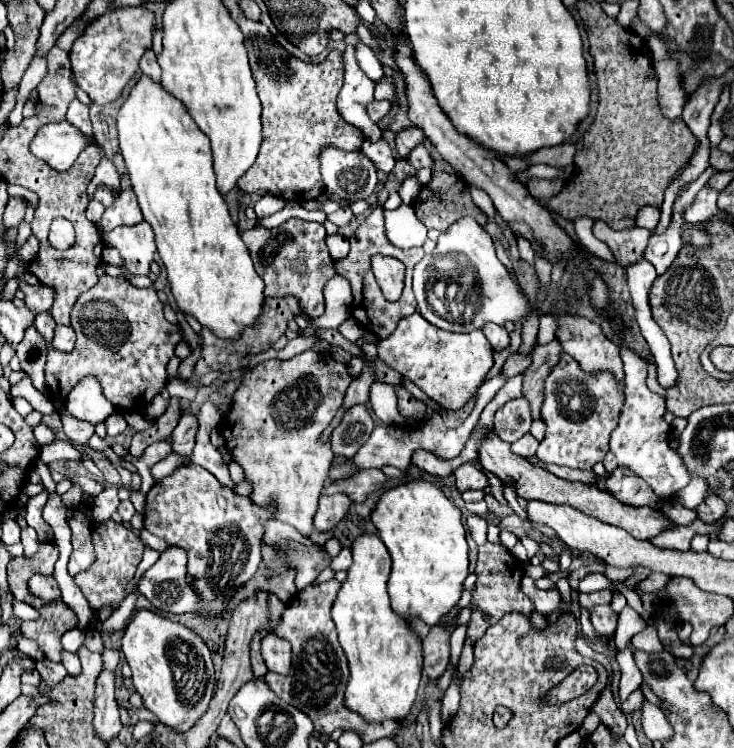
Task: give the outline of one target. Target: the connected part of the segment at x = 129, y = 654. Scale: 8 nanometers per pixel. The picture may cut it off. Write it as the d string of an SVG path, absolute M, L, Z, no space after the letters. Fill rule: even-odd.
M136 610L122 636L122 654L132 668L132 682L134 682L136 692L142 696L144 706L150 712L154 712L160 722L176 728L178 732L186 732L206 712L210 698L214 694L216 678L214 678L210 650L196 632L192 632L184 624L156 616L152 610Z

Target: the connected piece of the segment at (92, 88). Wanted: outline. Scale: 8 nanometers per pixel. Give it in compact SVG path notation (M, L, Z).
M120 8L98 16L86 26L84 34L74 42L70 50L72 72L76 74L78 86L90 96L94 104L114 102L132 74L138 70L138 60L152 46L154 14L146 8Z

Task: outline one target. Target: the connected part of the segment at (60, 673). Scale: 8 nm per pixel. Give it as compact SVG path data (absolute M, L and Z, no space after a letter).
M38 660L38 662L36 662L36 670L42 674L42 682L40 682L40 686L38 686L40 694L42 694L44 688L60 682L60 680L66 676L66 668L64 668L62 664L52 664L50 660Z

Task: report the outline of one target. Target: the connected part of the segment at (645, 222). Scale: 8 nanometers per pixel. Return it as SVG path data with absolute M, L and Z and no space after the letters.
M644 206L640 212L638 212L638 218L636 218L636 226L642 226L642 228L650 228L650 232L656 228L658 220L660 220L660 208L656 206Z

